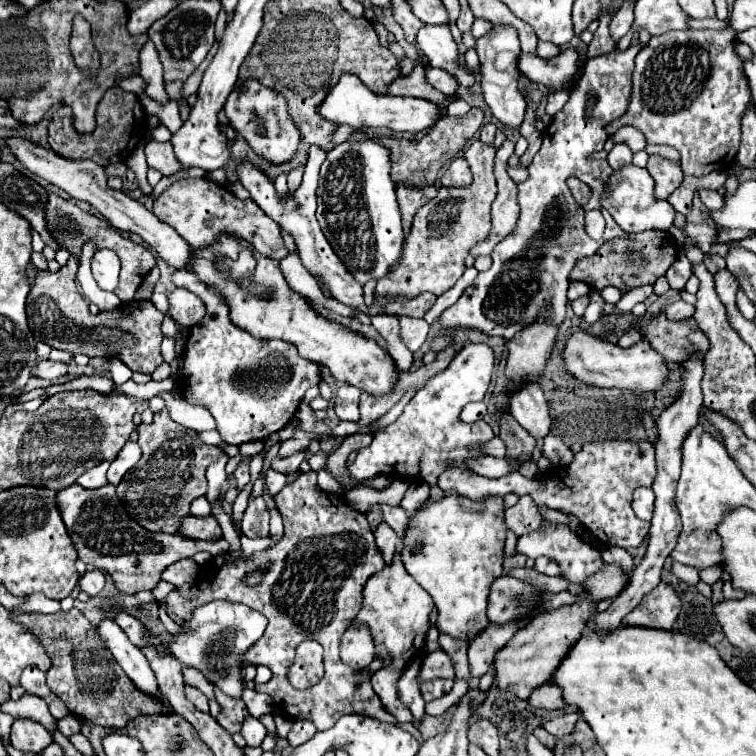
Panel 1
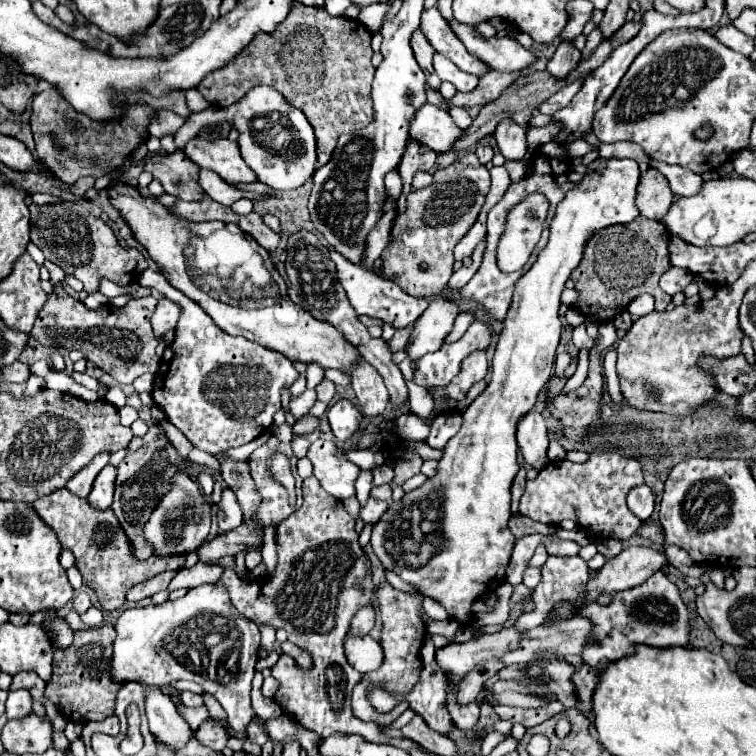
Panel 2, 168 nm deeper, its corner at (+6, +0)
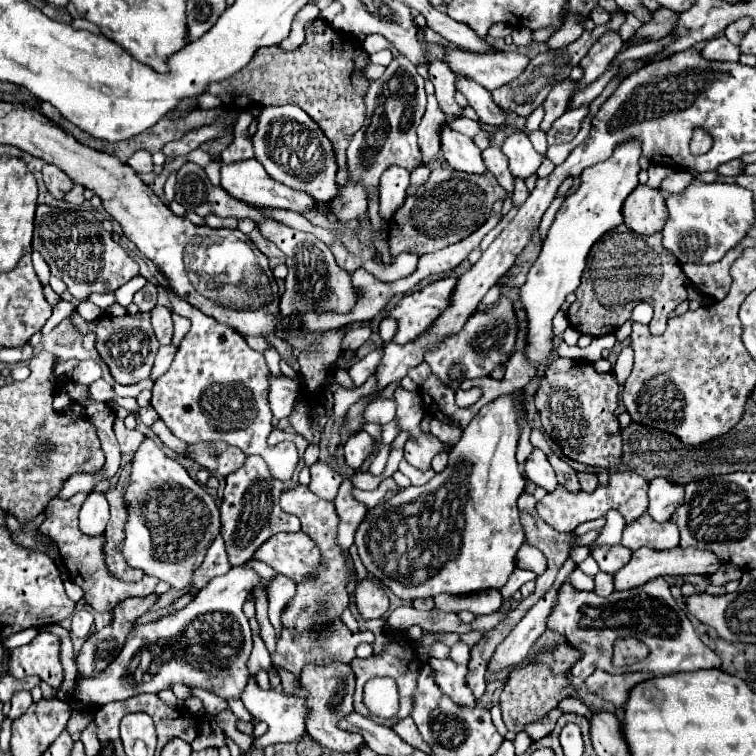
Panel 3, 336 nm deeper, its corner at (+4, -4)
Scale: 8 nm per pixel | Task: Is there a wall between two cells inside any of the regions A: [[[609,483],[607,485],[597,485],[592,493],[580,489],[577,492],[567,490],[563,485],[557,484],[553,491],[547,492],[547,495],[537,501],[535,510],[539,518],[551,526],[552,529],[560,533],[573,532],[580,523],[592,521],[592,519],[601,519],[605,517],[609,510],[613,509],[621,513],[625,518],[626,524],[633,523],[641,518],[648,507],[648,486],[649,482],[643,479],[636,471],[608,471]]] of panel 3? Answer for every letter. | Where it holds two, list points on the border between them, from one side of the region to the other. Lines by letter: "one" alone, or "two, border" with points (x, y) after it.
A: one

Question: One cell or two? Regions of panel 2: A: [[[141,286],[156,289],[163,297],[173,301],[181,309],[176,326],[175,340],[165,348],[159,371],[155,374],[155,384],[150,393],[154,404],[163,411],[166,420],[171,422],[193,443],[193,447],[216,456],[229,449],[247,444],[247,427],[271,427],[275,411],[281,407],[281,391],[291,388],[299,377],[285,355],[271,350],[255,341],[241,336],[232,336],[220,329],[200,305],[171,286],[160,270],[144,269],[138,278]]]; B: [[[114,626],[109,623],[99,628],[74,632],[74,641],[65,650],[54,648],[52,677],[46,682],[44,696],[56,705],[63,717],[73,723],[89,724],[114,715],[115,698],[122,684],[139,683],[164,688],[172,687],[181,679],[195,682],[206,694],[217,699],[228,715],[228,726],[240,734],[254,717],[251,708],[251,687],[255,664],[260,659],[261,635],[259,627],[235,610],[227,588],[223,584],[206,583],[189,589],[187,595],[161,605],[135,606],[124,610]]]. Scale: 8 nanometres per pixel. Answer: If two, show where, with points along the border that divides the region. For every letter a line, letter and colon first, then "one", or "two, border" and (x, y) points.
A: one
B: two, border (114, 626), (115, 637), (109, 661), (109, 673), (116, 682), (121, 684)

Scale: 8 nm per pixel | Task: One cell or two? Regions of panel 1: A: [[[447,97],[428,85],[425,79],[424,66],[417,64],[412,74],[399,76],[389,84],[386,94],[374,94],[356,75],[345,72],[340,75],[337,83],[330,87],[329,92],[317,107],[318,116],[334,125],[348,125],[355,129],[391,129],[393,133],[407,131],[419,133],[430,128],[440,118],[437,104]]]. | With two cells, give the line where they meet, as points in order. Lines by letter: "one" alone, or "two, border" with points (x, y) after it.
A: two, border (386, 94), (419, 96), (427, 98), (436, 104)

